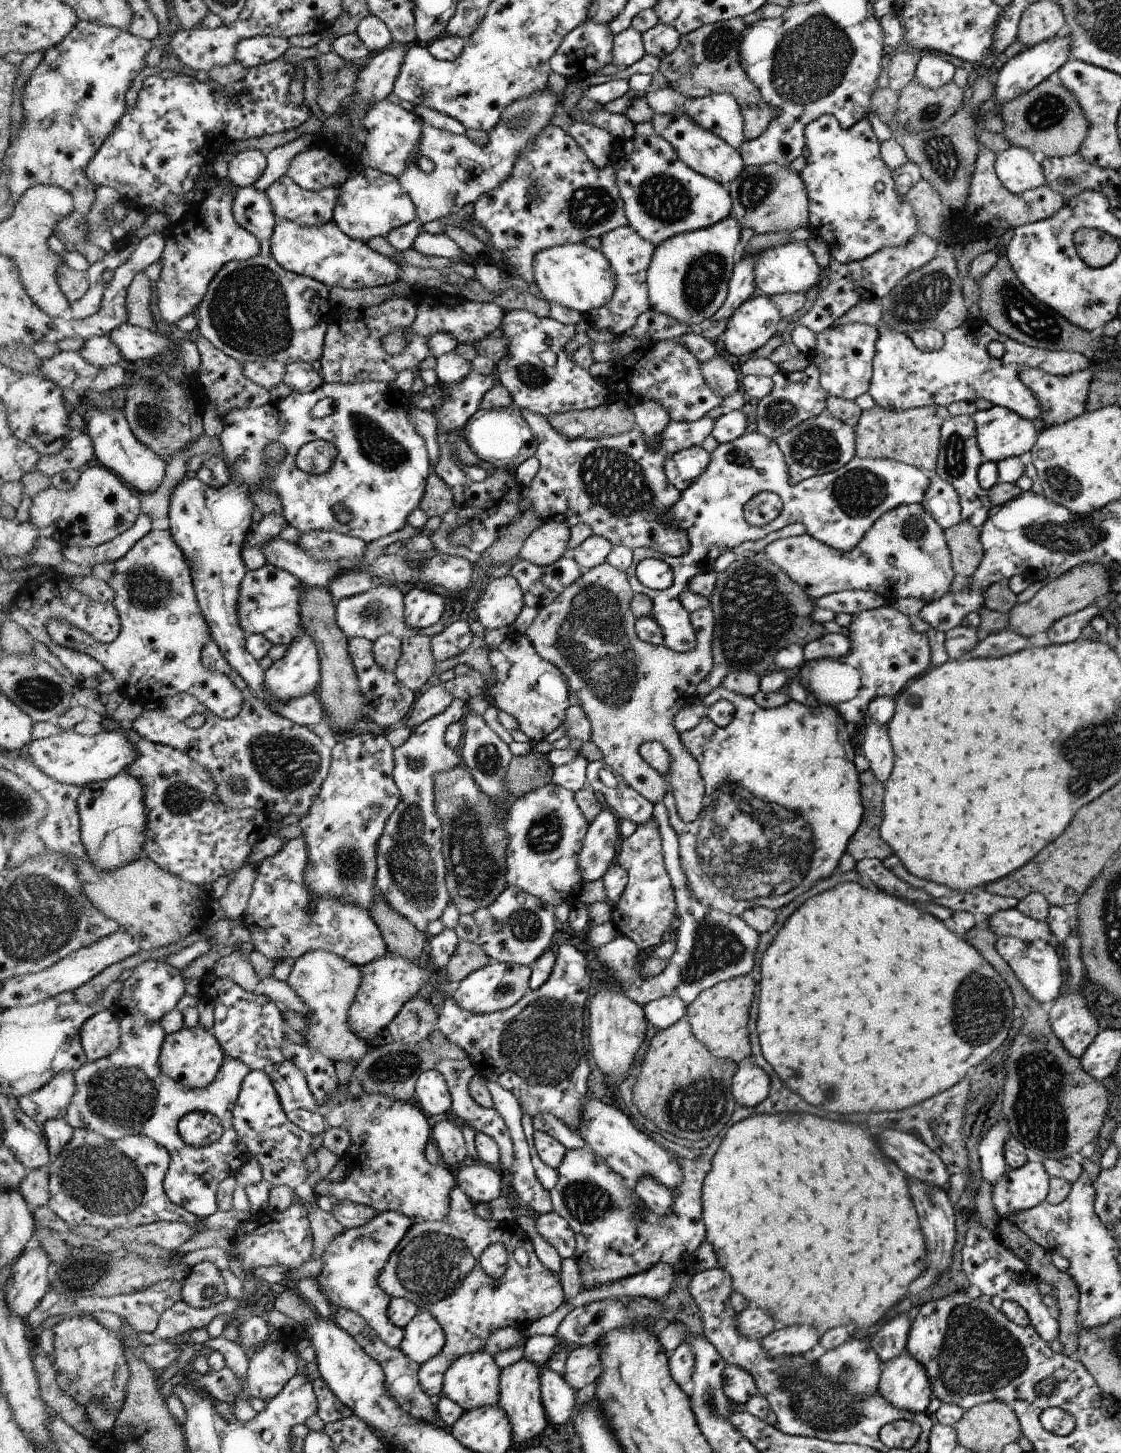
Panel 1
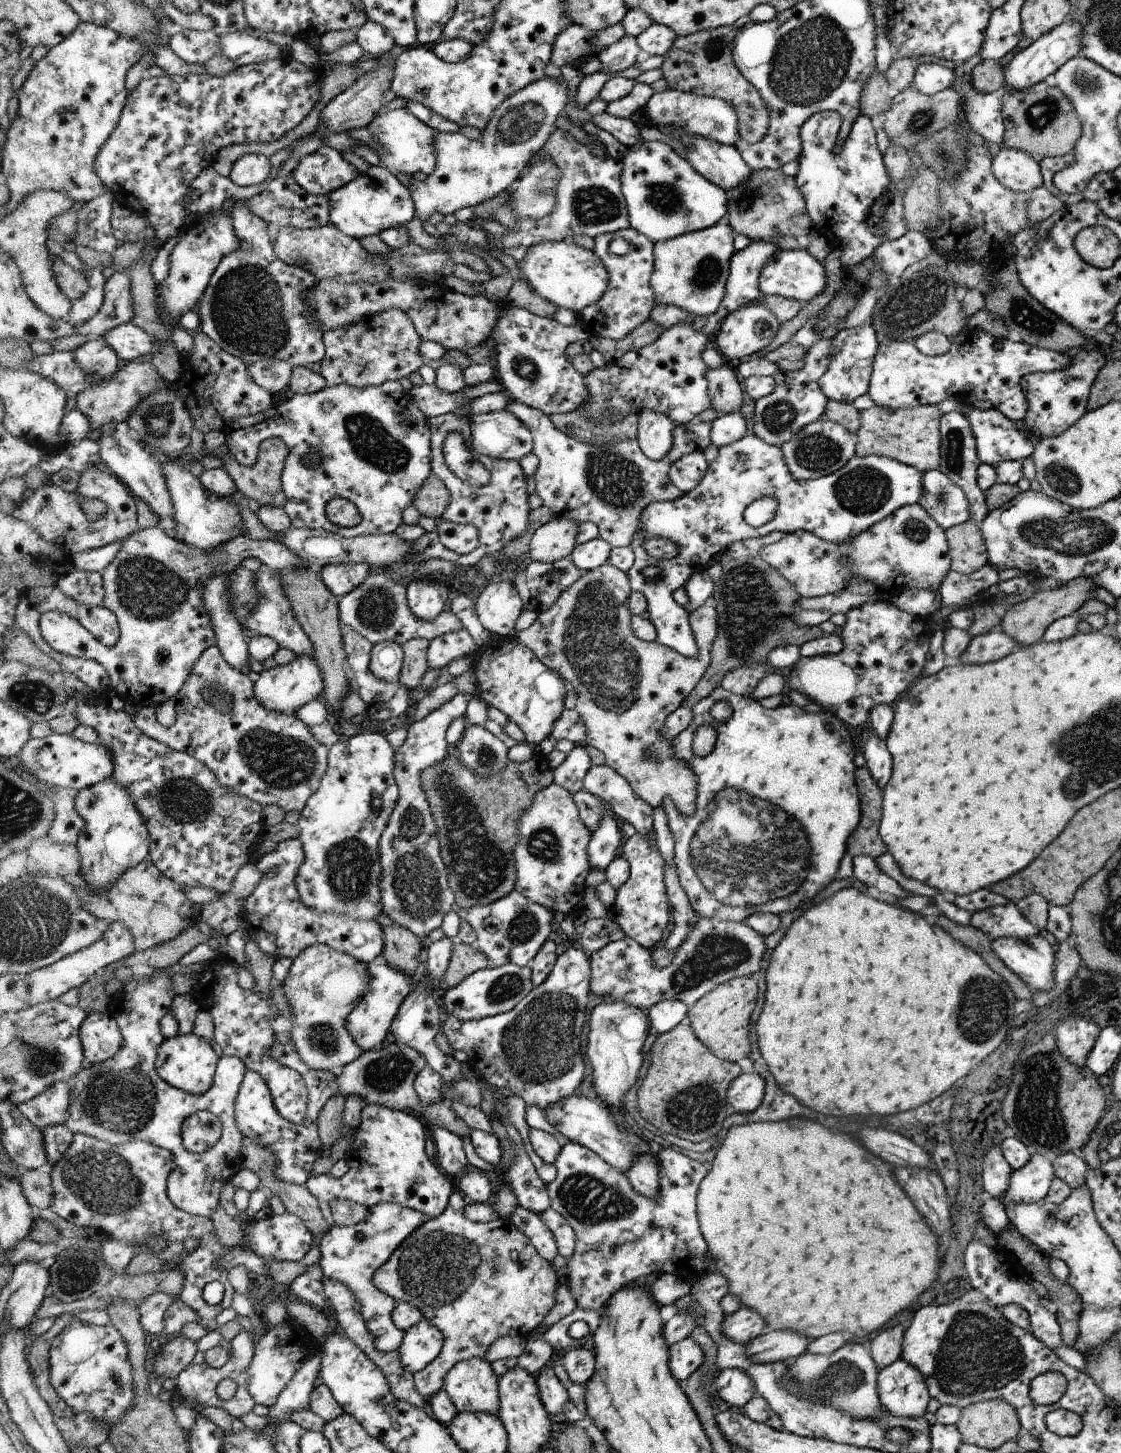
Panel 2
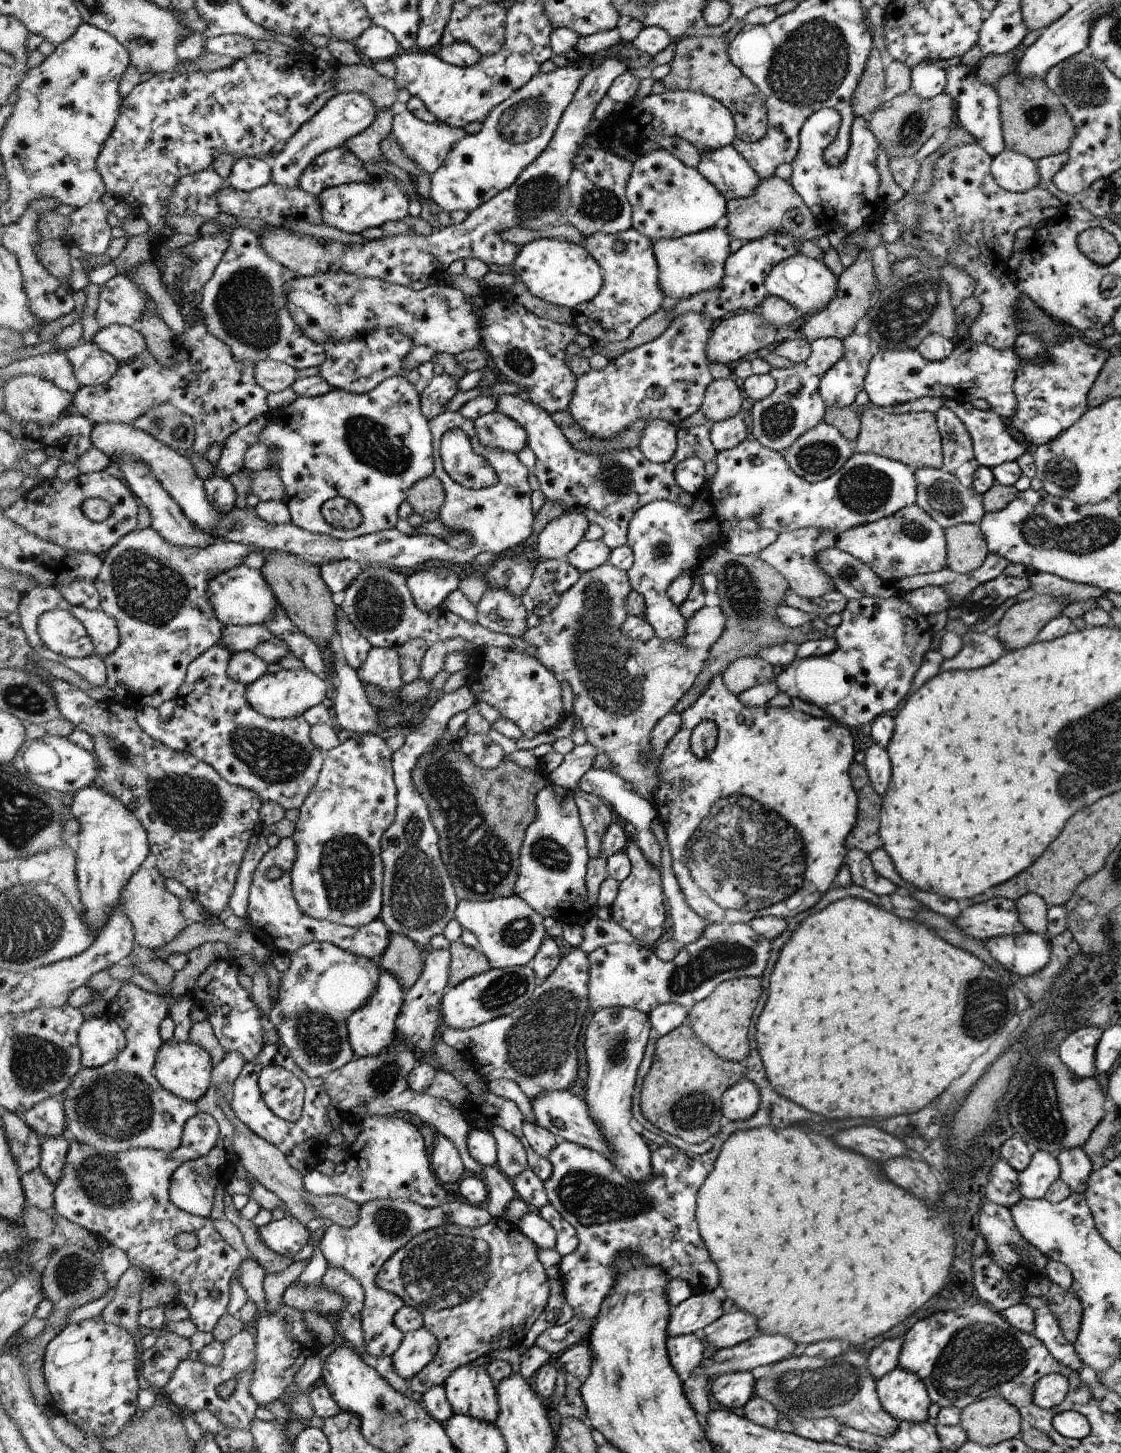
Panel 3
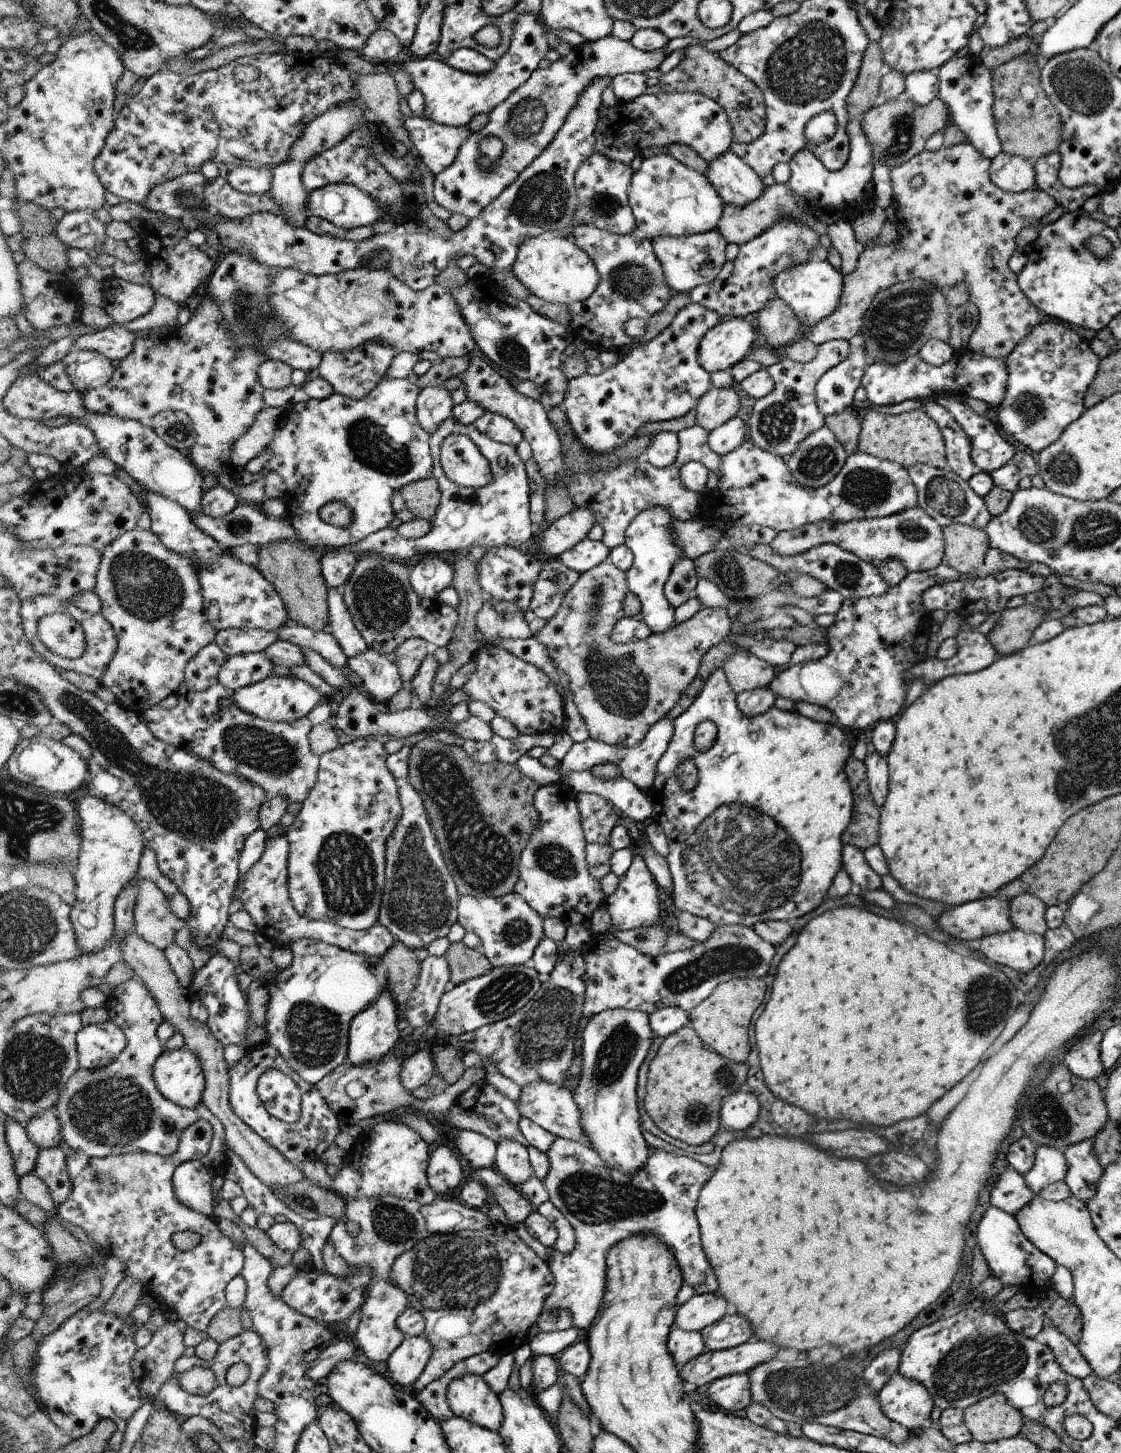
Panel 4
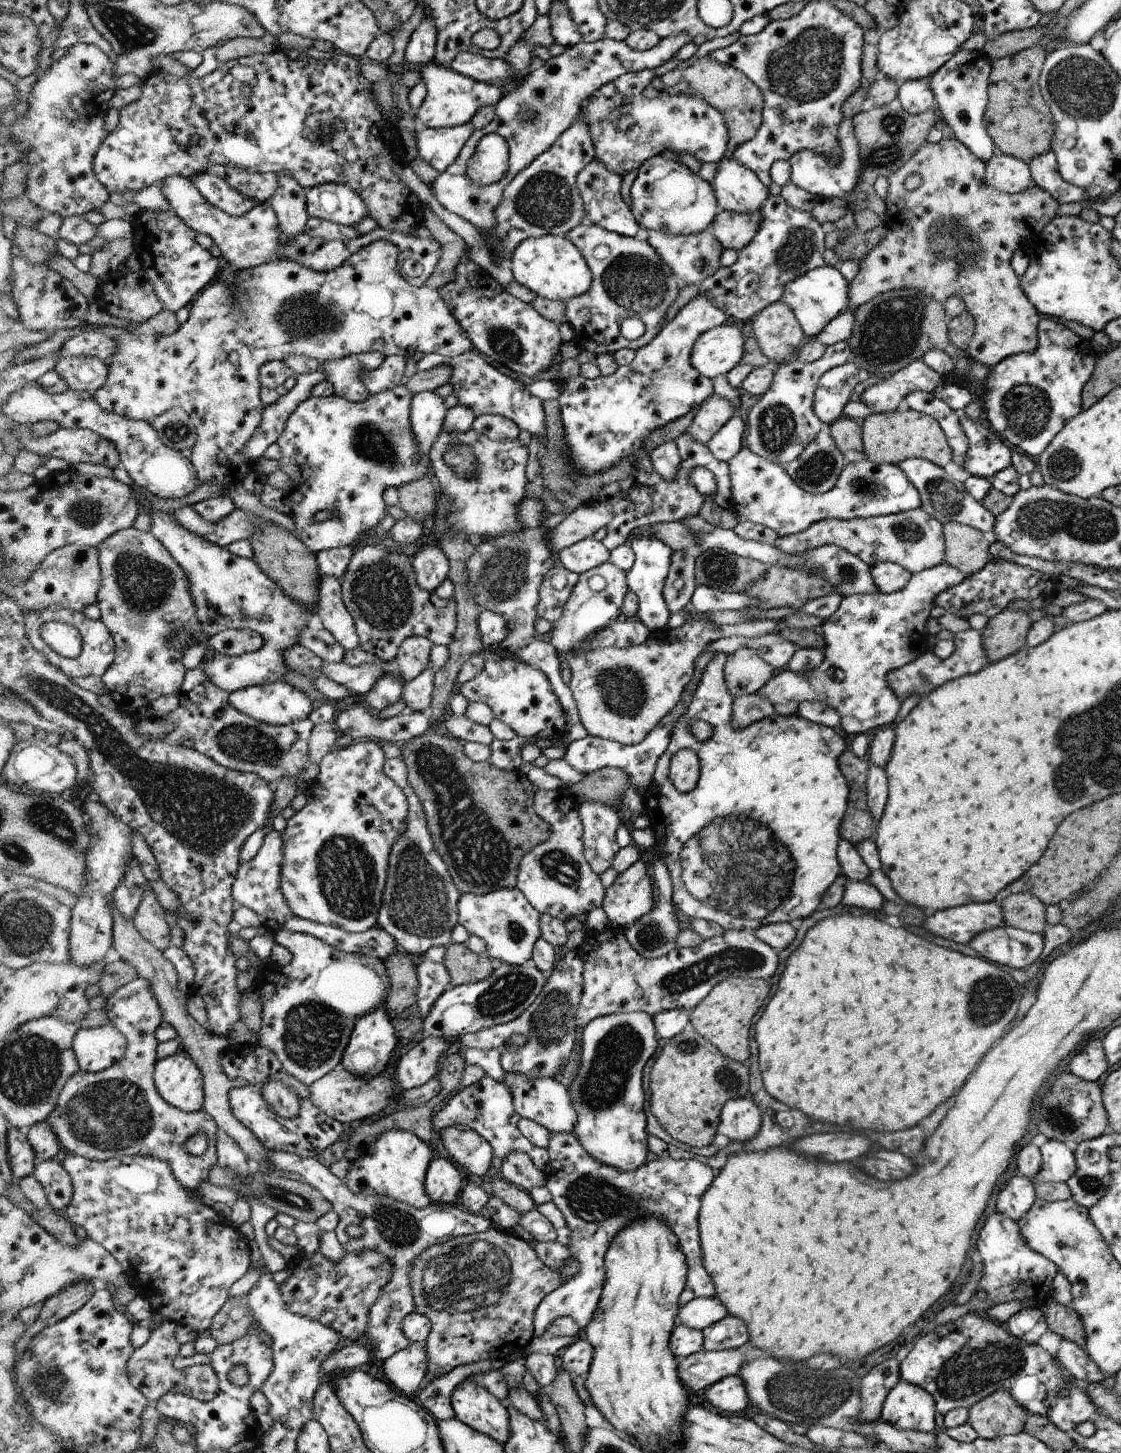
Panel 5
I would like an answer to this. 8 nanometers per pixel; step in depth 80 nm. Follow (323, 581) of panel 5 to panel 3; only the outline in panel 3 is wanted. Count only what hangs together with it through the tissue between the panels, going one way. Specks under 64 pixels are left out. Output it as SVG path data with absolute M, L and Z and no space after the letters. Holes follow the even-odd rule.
M340 606L337 607L336 617L342 654L344 654L346 662L357 672L357 668L367 659L368 651L372 646L347 619L346 613Z

